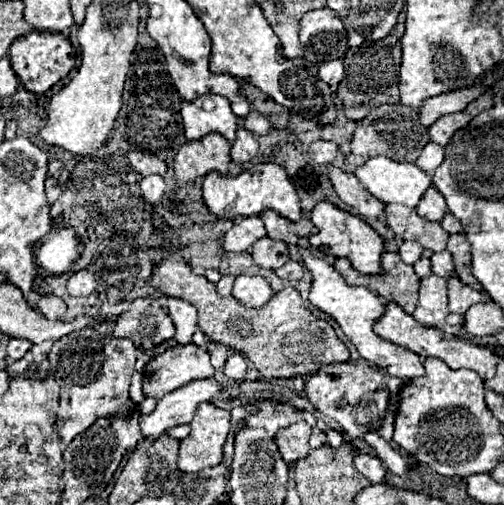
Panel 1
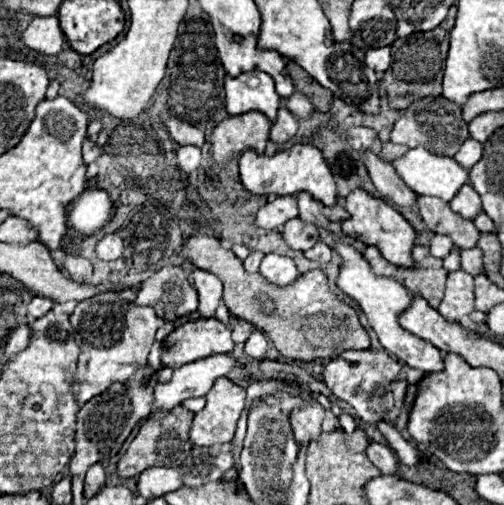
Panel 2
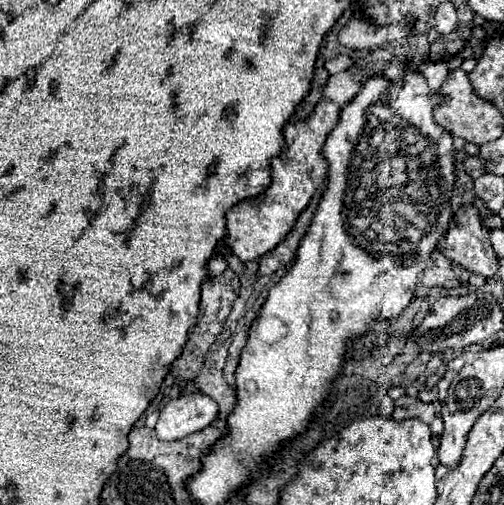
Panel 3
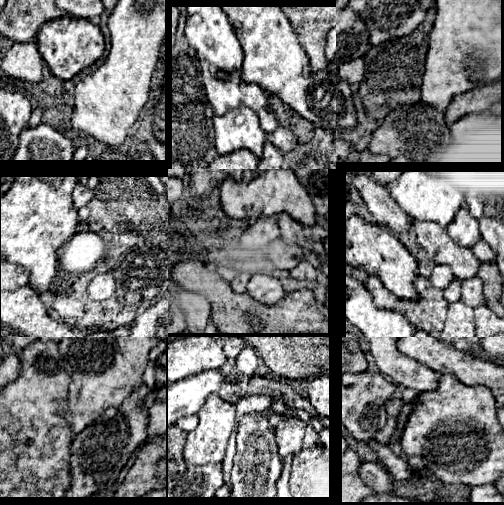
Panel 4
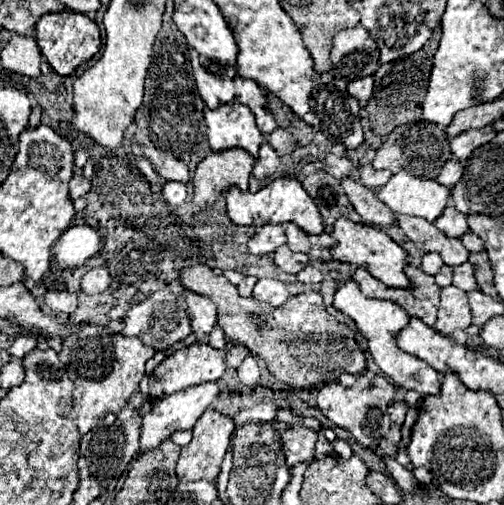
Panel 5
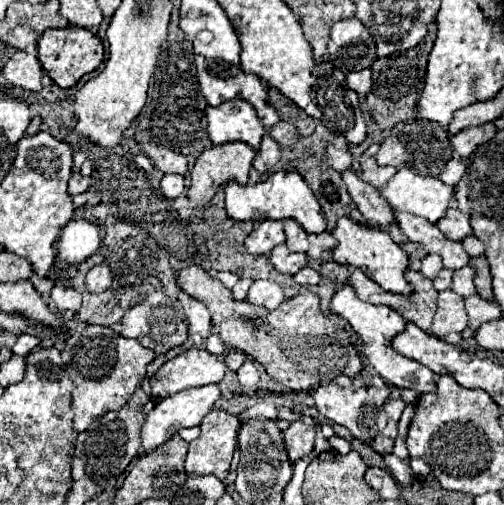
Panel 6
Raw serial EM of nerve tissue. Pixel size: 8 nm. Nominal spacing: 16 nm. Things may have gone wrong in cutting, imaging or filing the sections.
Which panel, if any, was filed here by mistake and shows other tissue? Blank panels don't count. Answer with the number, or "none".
3

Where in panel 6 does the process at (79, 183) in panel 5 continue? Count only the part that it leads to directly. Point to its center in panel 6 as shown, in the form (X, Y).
(79, 184)

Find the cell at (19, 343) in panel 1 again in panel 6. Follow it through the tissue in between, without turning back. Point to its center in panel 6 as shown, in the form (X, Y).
(25, 344)

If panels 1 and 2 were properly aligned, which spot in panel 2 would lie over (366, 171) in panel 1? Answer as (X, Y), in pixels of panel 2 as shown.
(403, 161)

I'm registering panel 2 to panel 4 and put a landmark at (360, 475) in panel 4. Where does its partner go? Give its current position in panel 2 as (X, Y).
(369, 456)

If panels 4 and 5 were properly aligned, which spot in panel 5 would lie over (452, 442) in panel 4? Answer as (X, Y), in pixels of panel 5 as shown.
(458, 456)

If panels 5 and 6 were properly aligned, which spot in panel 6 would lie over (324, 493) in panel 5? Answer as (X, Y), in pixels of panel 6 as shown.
(323, 489)

